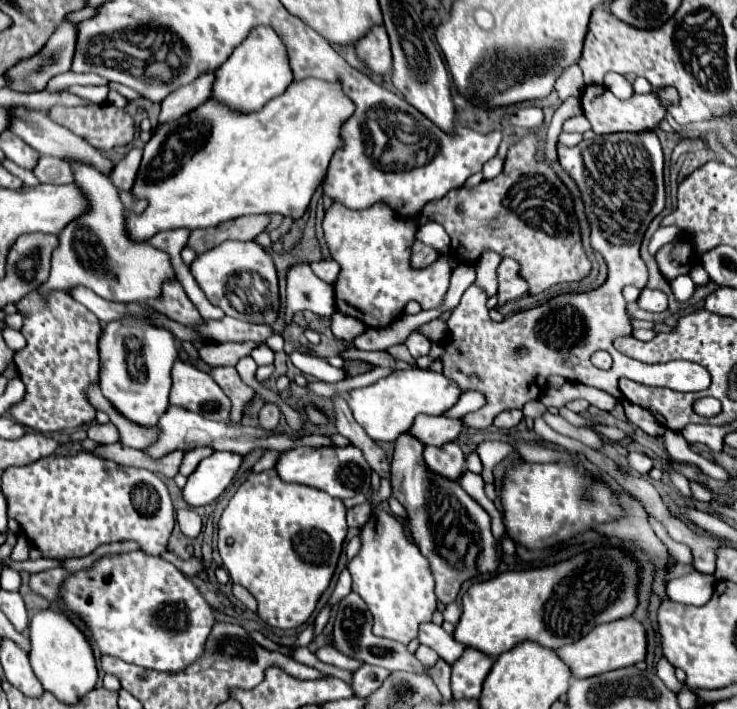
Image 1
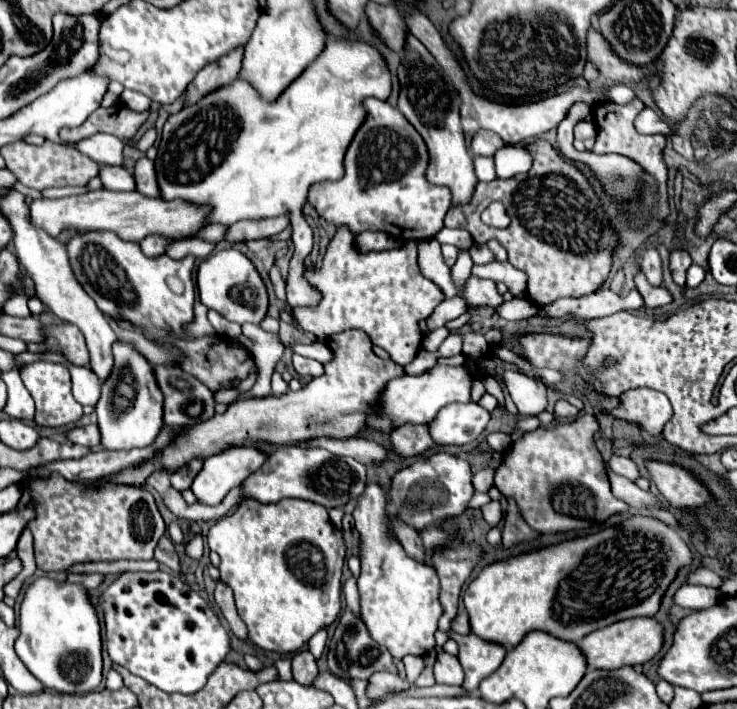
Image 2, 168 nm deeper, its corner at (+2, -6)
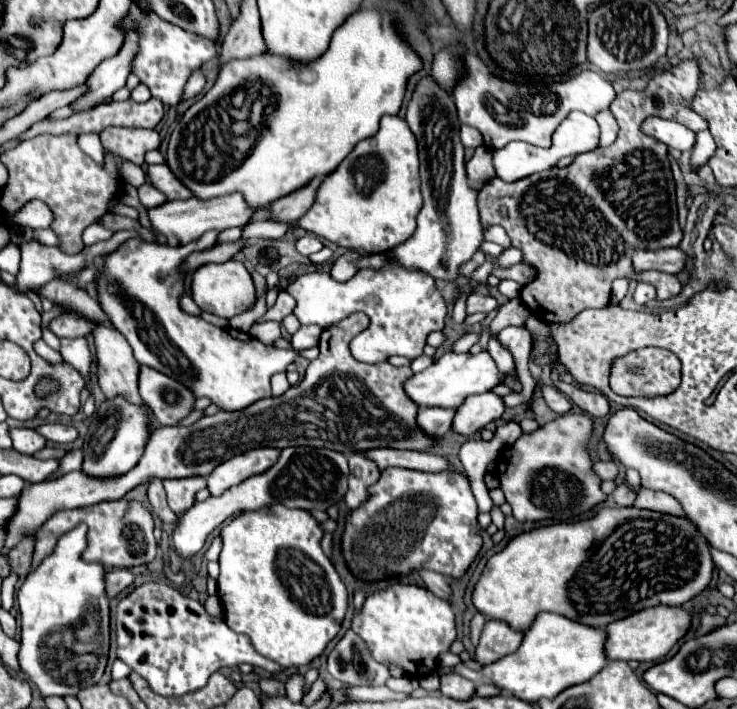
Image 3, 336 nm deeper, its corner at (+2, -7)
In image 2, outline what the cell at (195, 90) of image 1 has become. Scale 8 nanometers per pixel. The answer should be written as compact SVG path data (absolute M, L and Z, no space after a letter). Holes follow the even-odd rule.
M238 46L236 50L230 50L220 60L204 66L204 70L200 70L200 74L196 74L196 78L192 80L192 84L186 90L188 104L194 104L196 100L206 96L208 92L234 82L240 74L242 54L244 54L244 46Z

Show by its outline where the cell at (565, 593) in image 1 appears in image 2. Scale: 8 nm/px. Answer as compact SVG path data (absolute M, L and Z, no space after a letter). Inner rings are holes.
M630 516L596 534L578 536L484 566L464 592L464 606L470 616L472 632L506 648L514 648L532 630L544 630L562 640L580 642L586 634L618 620L654 616L660 610L668 586L684 566L692 566L692 560L690 546L676 528L650 516Z

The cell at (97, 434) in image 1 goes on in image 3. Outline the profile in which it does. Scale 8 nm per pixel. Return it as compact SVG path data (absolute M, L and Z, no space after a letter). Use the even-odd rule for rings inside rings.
M46 423L46 425L40 425L36 431L38 431L40 435L44 435L48 441L60 443L60 445L74 443L76 437L78 437L78 431L76 431L74 427L60 425L60 423Z

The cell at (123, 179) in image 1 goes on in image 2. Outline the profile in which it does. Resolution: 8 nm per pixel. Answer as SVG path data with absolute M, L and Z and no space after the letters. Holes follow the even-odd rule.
M142 156L136 162L134 178L136 178L136 186L138 186L140 194L150 196L150 198L156 198L156 196L160 198L160 190L156 186L156 170L154 170L154 162L152 160L148 160L146 156Z

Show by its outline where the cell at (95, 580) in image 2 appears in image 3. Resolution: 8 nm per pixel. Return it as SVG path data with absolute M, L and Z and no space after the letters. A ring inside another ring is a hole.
M112 569L104 575L106 581L106 595L116 597L124 587L128 587L134 581L134 575L126 569Z

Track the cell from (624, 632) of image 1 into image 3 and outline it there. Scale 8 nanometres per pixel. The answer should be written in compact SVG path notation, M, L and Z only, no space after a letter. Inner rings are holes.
M652 607L652 611L632 613L626 619L620 619L606 627L604 655L608 659L622 659L622 661L662 659L678 643L678 639L686 635L688 627L690 615L682 607Z

